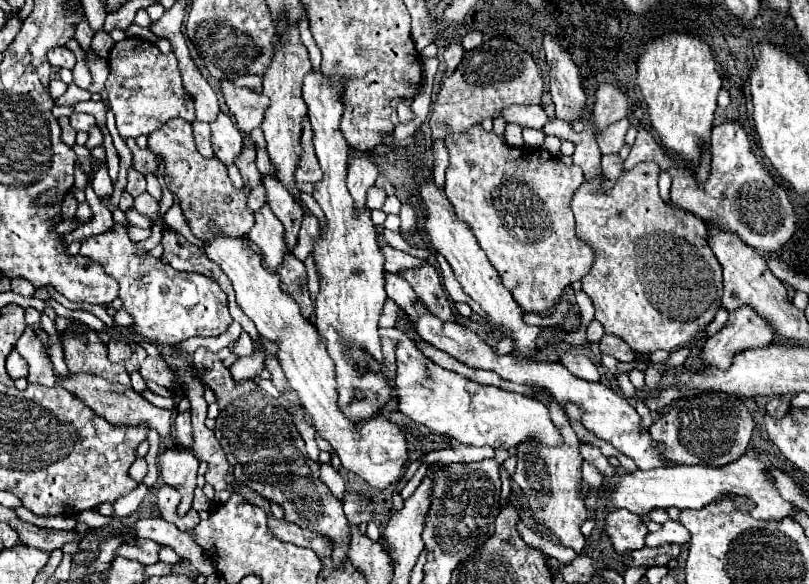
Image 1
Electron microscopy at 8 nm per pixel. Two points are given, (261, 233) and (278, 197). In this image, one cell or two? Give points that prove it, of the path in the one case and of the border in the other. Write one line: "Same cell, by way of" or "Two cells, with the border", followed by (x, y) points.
Two cells, with the border (267, 205), (285, 228), (284, 238), (289, 253)

